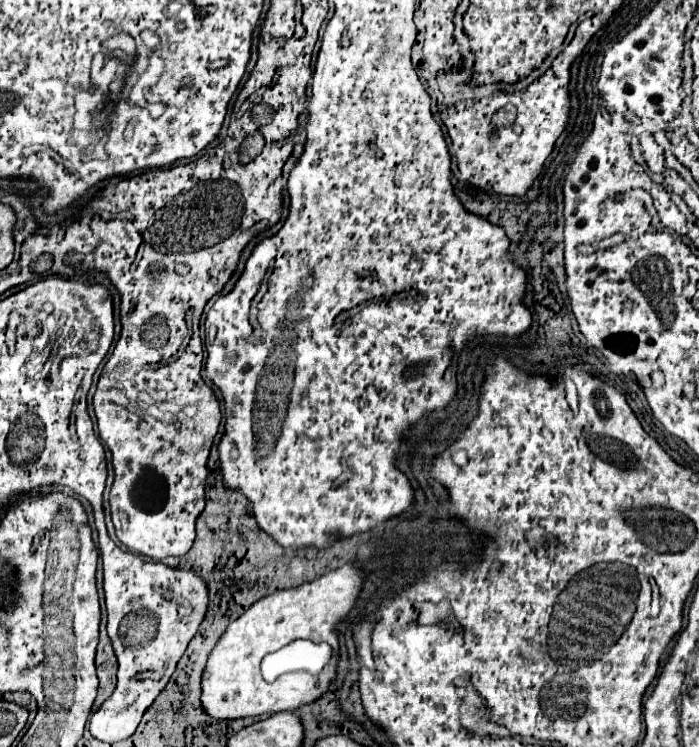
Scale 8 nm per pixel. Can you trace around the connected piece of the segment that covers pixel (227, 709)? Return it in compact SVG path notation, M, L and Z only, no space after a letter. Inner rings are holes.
M360 562L342 566L324 574L312 584L302 584L292 590L274 592L254 602L238 620L222 634L220 642L208 656L202 674L202 706L218 720L232 720L258 714L274 714L282 710L298 710L324 696L336 678L336 666L322 670L320 678L310 674L288 674L276 682L264 682L260 660L270 648L280 648L296 638L312 638L312 642L338 642L338 628L358 604L364 586L364 568ZM296 592L296 594L294 594Z

